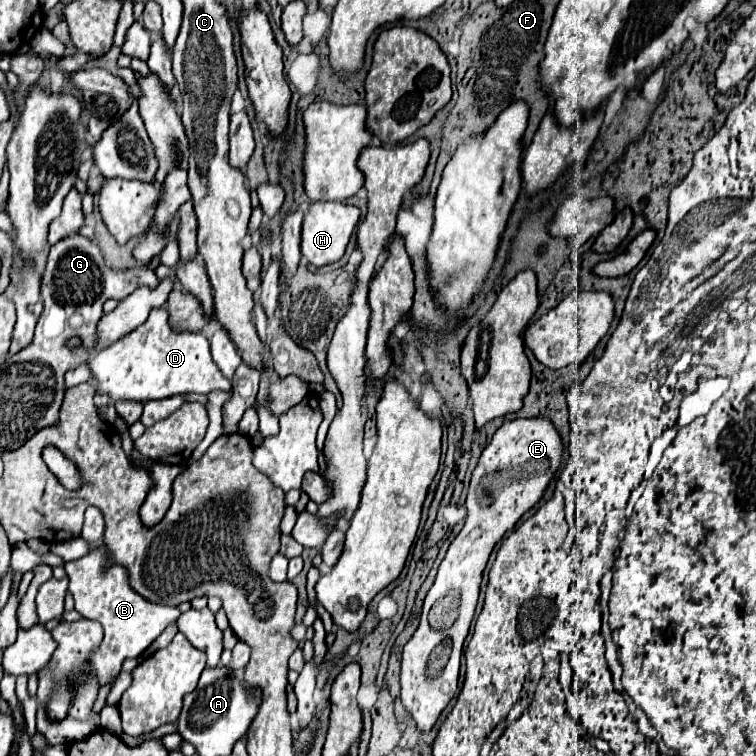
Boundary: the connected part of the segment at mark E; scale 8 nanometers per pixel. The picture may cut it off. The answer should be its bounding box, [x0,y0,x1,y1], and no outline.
[400,416,564,732]

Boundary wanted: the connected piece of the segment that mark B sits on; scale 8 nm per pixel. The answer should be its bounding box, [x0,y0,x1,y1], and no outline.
[64,544,180,684]

